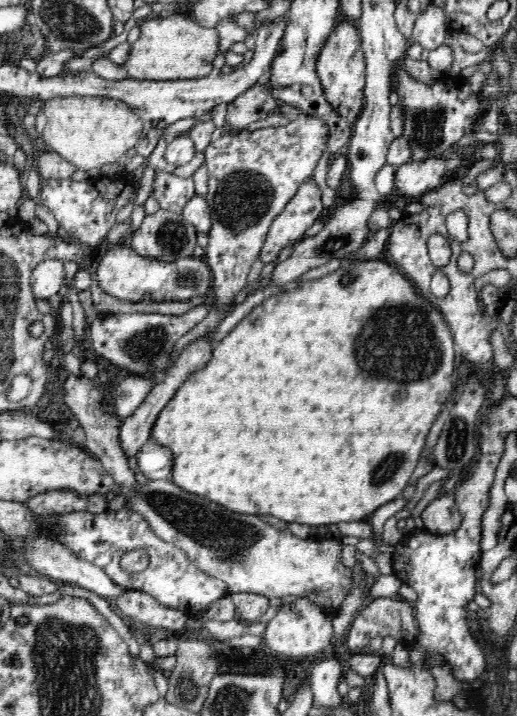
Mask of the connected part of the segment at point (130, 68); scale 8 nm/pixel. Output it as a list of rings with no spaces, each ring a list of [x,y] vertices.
[[[183,15],[169,18],[149,17],[140,25],[138,39],[121,67],[130,79],[149,81],[185,81],[208,76],[212,61],[218,55],[218,30],[202,27]]]

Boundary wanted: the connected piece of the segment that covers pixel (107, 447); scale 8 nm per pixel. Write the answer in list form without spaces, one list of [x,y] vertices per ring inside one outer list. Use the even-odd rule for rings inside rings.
[[[71,374],[64,382],[64,402],[70,412],[80,421],[80,427],[85,431],[85,441],[82,443],[82,447],[96,456],[102,463],[104,470],[112,475],[119,486],[126,486],[127,488],[133,488],[133,490],[138,489],[138,483],[134,477],[136,472],[128,467],[128,458],[124,454],[119,441],[120,420],[116,416],[109,416],[102,411],[104,394],[99,386],[94,386],[92,380],[85,380]]]

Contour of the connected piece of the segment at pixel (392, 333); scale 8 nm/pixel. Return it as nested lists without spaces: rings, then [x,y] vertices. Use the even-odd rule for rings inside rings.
[[[377,258],[352,260],[326,276],[263,300],[216,344],[206,367],[192,374],[160,412],[151,437],[174,452],[171,476],[174,485],[240,514],[268,514],[287,523],[298,522],[320,529],[334,528],[338,522],[369,518],[379,506],[394,501],[403,493],[418,466],[418,456],[426,444],[430,426],[453,390],[456,347],[444,316],[398,269]]]

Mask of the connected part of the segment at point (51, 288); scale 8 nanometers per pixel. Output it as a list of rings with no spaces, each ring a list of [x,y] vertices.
[[[60,259],[39,262],[31,272],[31,287],[36,299],[48,300],[58,294],[65,279],[64,265]]]

